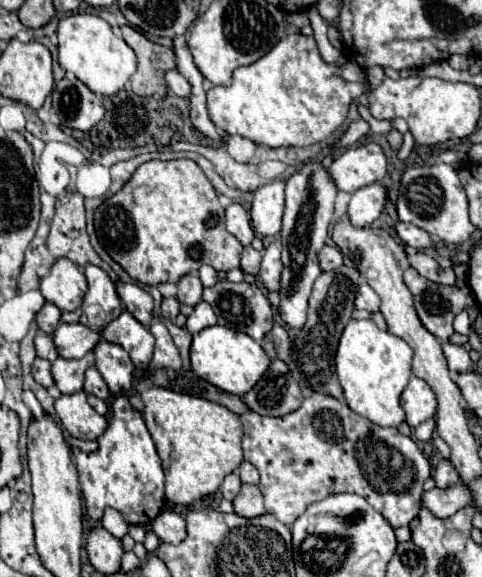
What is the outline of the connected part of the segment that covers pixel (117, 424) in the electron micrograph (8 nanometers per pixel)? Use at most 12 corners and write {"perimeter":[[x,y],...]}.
{"perimeter":[[114,395],[98,451],[72,449],[86,513],[148,525],[164,471],[142,413]]}

